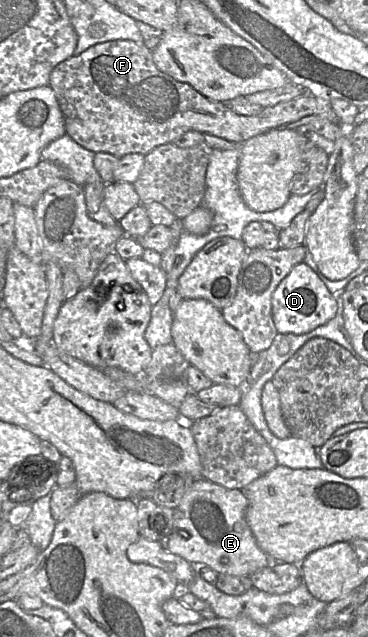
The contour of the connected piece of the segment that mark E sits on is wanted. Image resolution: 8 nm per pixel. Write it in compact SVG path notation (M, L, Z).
M199 478L192 482L192 484L188 487L188 489L185 491L179 505L176 508L166 508L166 507L160 507L156 505L158 508L161 509L161 515L162 517L159 517L160 520L164 517L164 526L162 526L162 532L161 532L161 539L160 544L162 547L169 551L172 554L178 555L191 564L205 564L214 571L216 571L218 574L229 574L233 576L247 576L249 577L257 570L267 567L274 563L274 561L265 553L263 552L259 546L257 545L256 539L250 529L250 527L247 524L246 521L246 511L248 507L248 500L243 494L243 492L239 489L228 489L226 487L223 487L221 485L218 485L214 482L211 482L209 480Z

